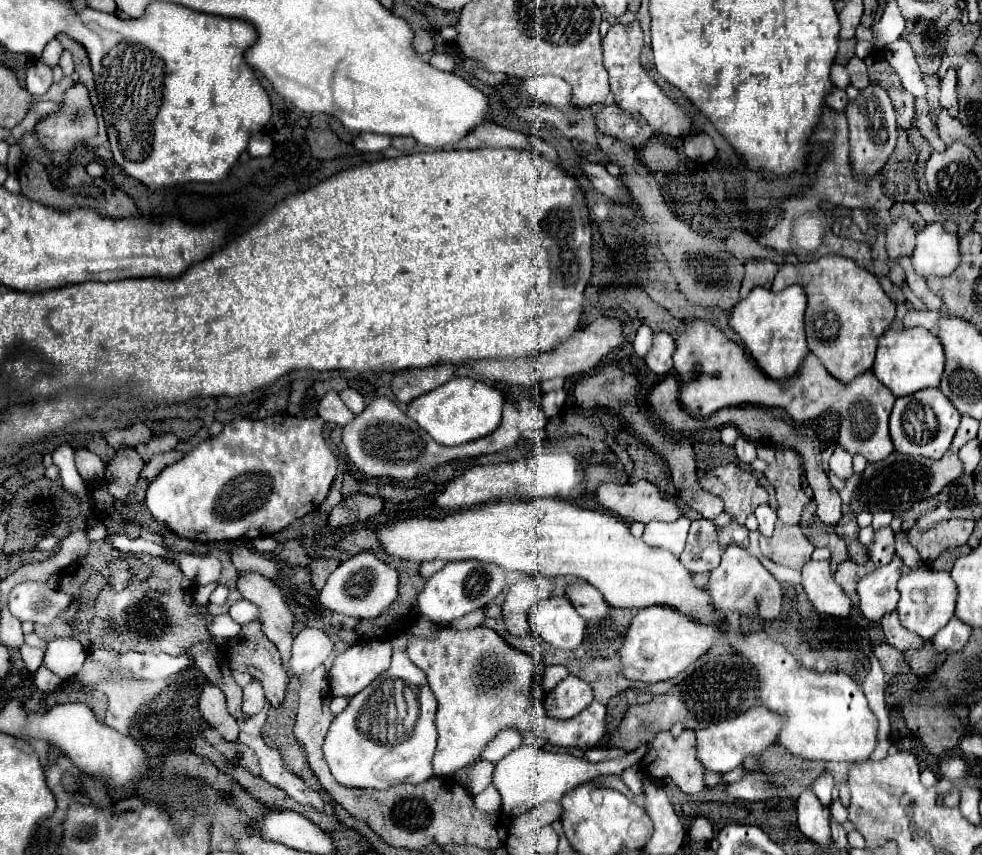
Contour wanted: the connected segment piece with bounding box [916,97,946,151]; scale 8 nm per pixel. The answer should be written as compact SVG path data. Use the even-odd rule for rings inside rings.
M924 97L916 99L916 127L920 129L920 133L924 135L924 139L932 145L934 151L944 151L946 143L940 139L936 123L932 121L930 113L928 113L928 103Z

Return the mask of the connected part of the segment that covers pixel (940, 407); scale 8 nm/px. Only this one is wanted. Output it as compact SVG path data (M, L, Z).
M922 389L912 395L896 399L890 415L890 437L898 453L940 459L950 449L958 423L960 423L958 409L948 401L946 395L942 395L940 389Z

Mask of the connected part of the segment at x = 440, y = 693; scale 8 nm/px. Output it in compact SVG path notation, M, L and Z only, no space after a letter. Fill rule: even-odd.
M482 625L472 629L440 627L430 637L406 631L402 633L402 639L406 641L408 659L426 673L430 689L438 701L434 775L448 777L464 765L478 761L502 729L516 729L518 733L536 731L546 743L582 751L598 747L606 735L606 707L598 701L570 719L548 717L546 707L536 695L536 679L544 665L534 655L508 645L494 629Z

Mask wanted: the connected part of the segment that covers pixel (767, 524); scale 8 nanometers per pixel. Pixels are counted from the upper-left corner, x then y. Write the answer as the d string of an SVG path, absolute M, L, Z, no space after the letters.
M766 503L766 505L760 505L754 515L756 515L758 525L760 525L758 531L764 533L764 535L770 535L772 529L774 529L774 523L776 523L776 509Z

